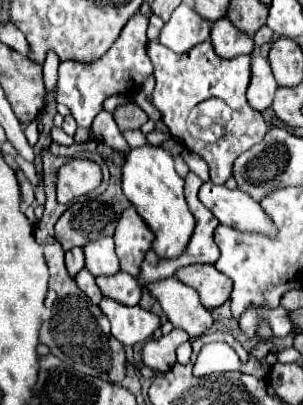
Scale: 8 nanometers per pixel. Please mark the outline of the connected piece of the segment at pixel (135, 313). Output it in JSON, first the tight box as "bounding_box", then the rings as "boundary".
{"bounding_box":[98,298,160,346],"boundary":[[[102,298],[98,306],[112,324],[112,336],[124,346],[142,344],[160,328],[160,316],[140,306],[124,306],[110,298]]]}

